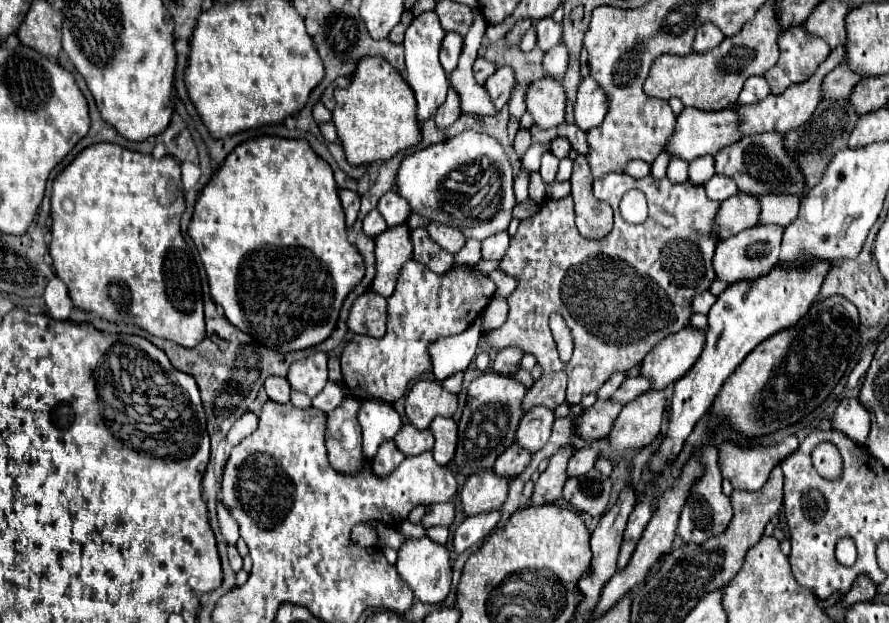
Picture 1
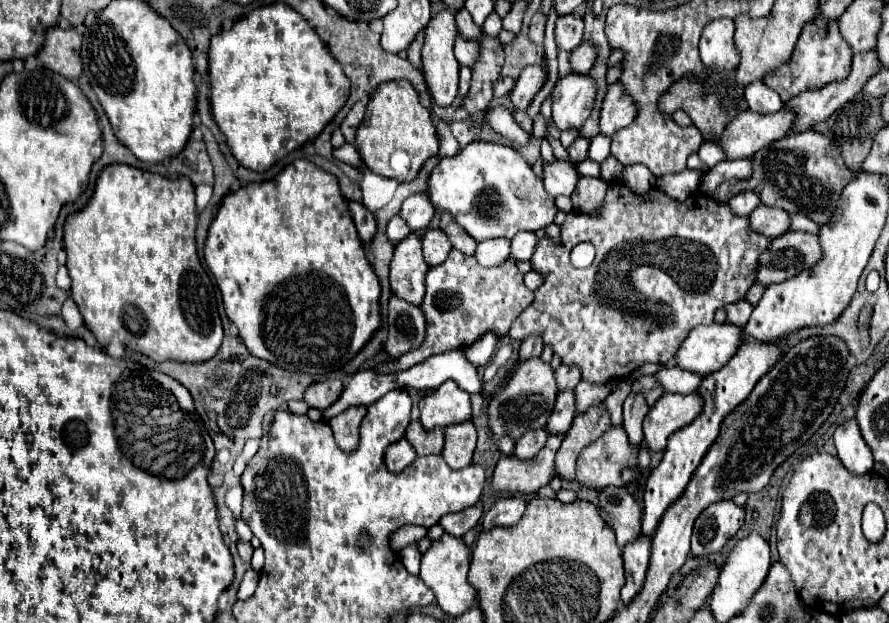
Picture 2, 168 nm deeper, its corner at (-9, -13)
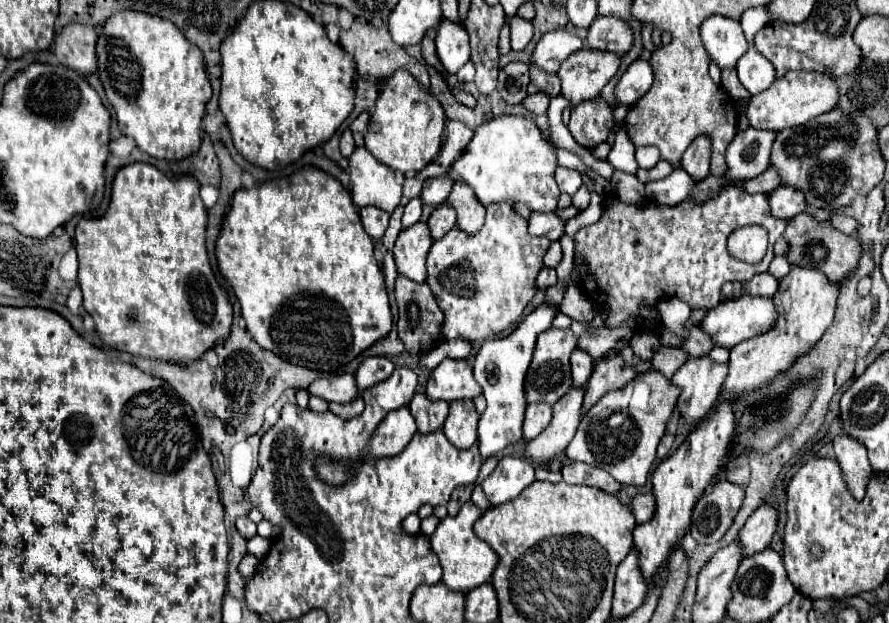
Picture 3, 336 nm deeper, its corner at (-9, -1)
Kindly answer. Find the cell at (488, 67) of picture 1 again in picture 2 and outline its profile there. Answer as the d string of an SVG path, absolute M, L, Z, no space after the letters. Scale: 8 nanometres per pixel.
M499 78L497 82L495 82L495 86L493 86L493 94L495 96L507 96L507 94L511 94L511 88L515 86L515 80L513 78Z

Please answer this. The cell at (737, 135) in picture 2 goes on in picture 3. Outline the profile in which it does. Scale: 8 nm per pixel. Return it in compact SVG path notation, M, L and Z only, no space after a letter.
M791 72L787 78L775 80L765 92L759 92L749 98L745 116L749 120L749 126L769 132L779 132L783 128L793 128L809 122L811 118L831 110L837 104L837 88L833 78L825 74L813 74L813 72Z

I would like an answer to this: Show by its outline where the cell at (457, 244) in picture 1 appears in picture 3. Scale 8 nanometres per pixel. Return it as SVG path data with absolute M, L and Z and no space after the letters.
M453 184L453 190L447 198L447 206L451 206L457 212L457 228L465 234L473 236L481 230L485 222L485 208L471 196L471 188L467 184Z

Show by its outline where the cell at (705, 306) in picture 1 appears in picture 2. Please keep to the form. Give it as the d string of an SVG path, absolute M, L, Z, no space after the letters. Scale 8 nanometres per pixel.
M739 300L735 304L727 304L727 322L729 324L737 324L737 326L745 326L751 312L753 312L753 306L747 302L747 300Z

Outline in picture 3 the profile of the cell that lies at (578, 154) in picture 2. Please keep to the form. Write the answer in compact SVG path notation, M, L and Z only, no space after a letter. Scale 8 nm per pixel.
M595 98L571 110L571 122L567 128L581 146L595 148L597 144L605 142L613 124L615 120L609 104L599 104L599 98Z

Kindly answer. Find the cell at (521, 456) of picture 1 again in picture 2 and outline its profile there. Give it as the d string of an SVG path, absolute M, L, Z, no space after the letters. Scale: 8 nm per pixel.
M535 430L535 432L527 432L523 438L517 440L515 444L515 456L517 458L533 458L547 442L547 430Z

